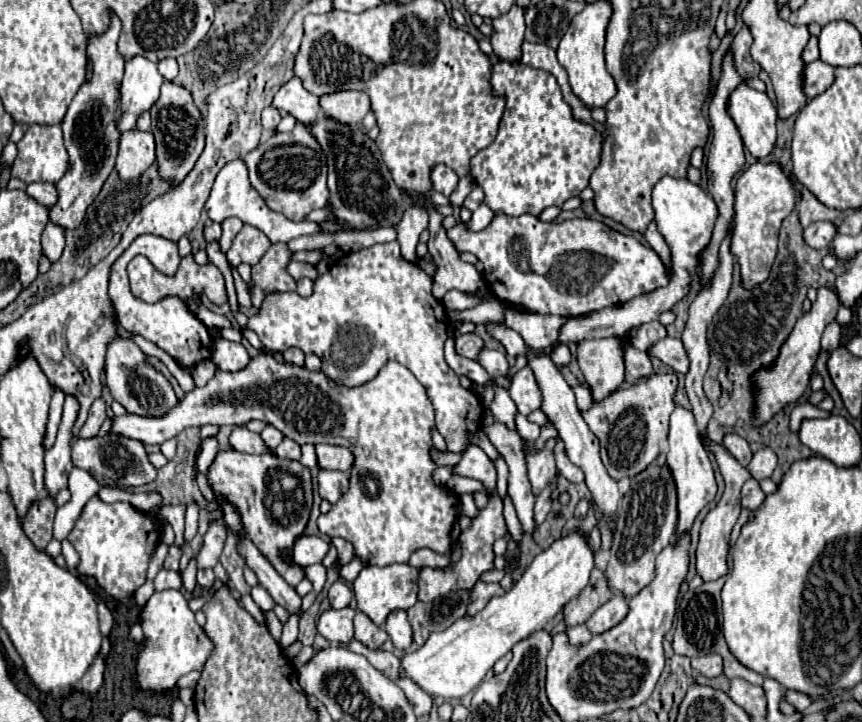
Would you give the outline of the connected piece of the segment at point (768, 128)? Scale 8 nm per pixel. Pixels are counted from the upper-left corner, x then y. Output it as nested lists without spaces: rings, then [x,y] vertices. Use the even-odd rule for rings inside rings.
[[[741,84],[731,94],[731,118],[735,120],[745,148],[751,156],[763,160],[771,154],[777,140],[777,108],[765,92]]]

